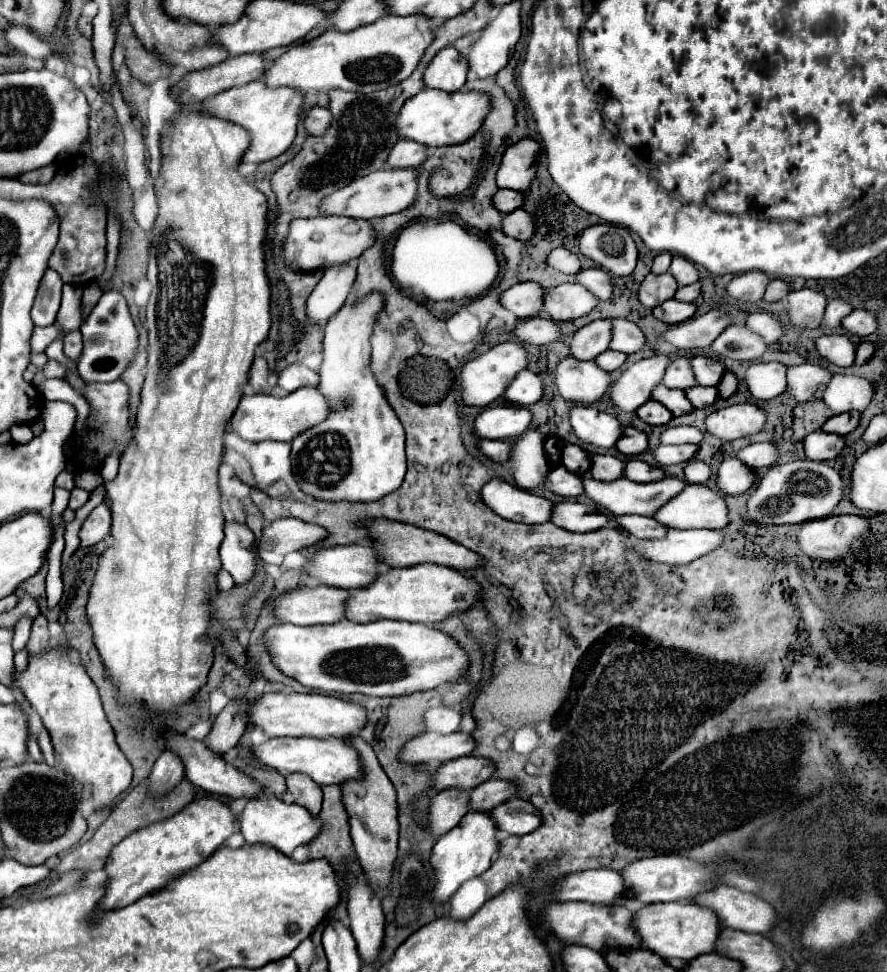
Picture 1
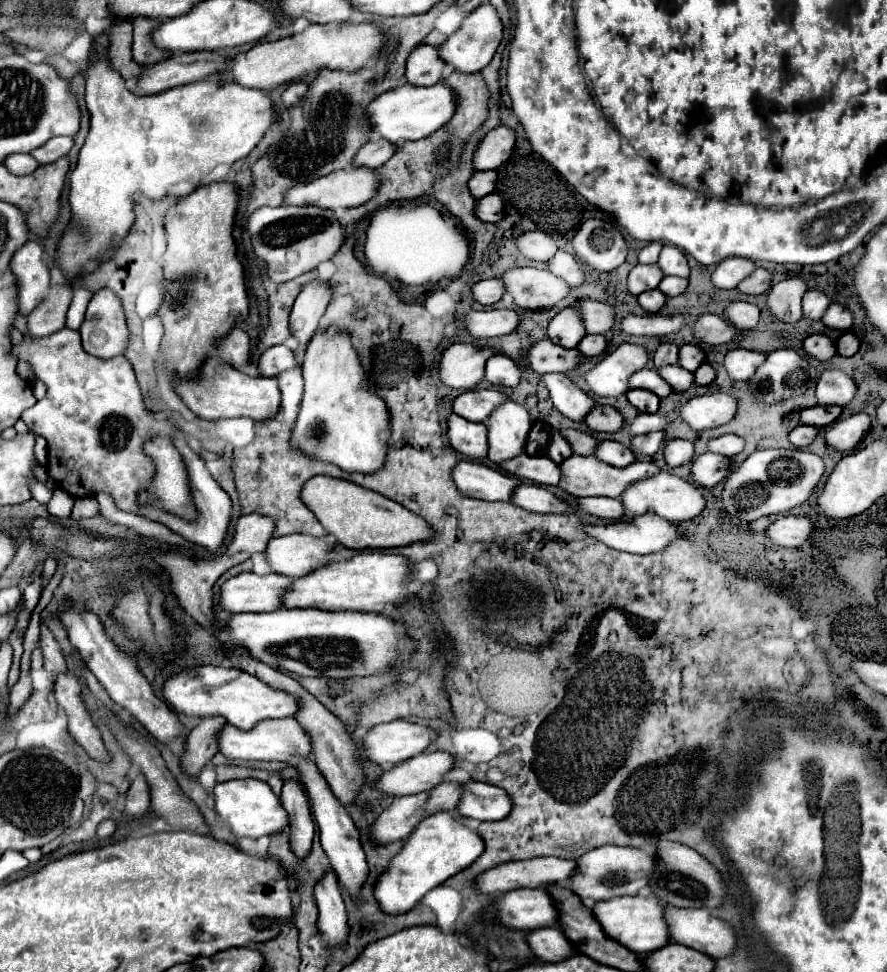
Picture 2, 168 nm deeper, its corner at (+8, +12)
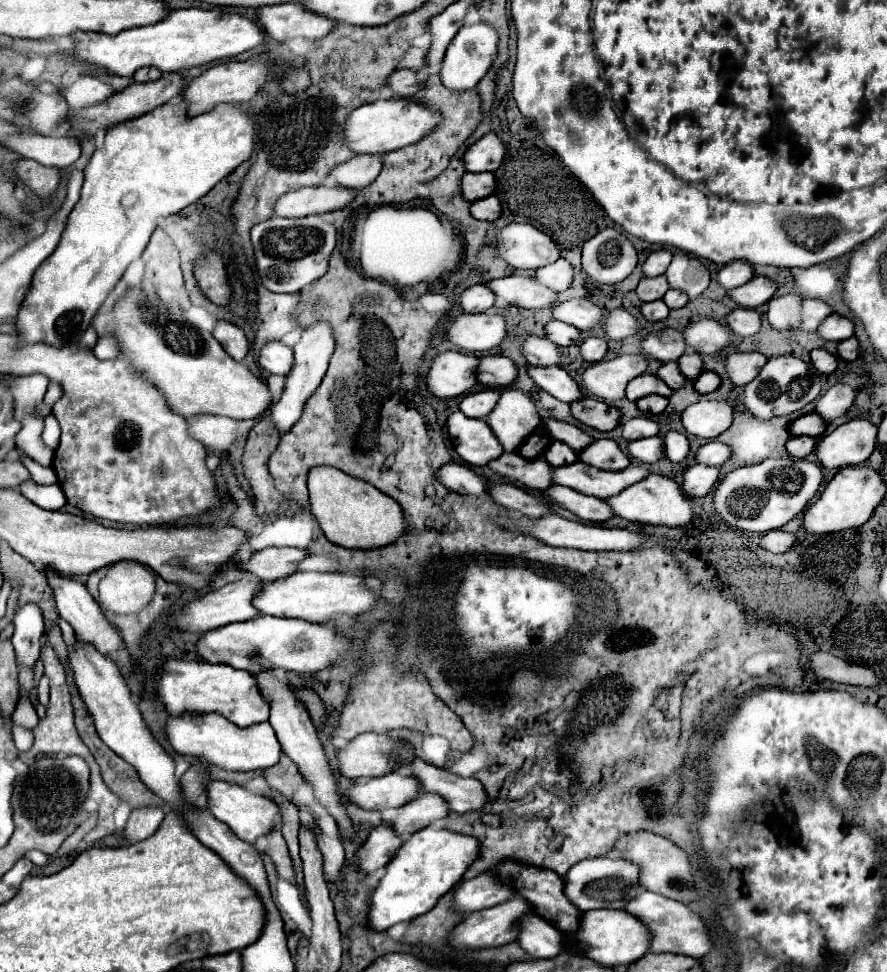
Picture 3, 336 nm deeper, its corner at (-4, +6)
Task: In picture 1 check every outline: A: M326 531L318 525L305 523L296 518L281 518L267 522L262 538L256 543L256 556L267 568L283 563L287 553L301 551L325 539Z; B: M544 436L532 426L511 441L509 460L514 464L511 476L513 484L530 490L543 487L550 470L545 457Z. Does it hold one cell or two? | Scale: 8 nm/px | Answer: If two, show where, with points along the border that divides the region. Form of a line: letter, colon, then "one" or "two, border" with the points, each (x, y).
A: one
B: one

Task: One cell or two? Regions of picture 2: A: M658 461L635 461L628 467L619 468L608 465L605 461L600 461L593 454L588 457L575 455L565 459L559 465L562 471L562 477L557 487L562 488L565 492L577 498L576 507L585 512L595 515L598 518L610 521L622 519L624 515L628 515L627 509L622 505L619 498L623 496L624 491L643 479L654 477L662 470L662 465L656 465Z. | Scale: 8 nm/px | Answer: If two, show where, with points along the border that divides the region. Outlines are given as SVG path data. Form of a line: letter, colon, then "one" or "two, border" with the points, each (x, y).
A: two, border (577, 498), (601, 495), (618, 499)

